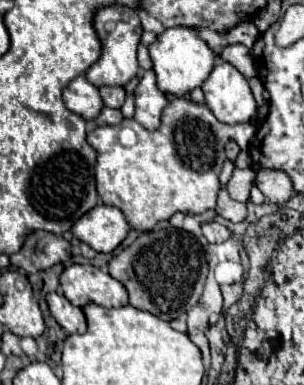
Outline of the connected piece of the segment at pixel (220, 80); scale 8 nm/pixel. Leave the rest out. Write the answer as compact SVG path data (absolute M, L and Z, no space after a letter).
M229 63L215 65L211 75L201 85L205 93L205 105L213 111L213 115L223 123L247 123L257 113L257 103L253 99L253 93L249 89L247 79Z

